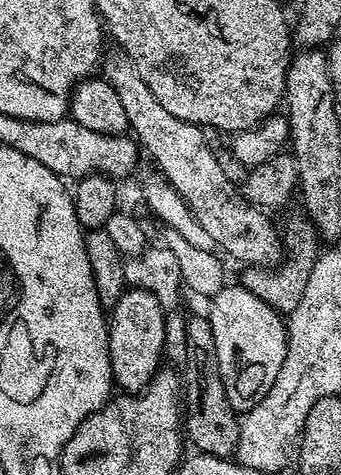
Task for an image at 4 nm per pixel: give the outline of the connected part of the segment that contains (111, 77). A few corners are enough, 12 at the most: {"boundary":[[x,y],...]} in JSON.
{"boundary":[[129,56],[104,63],[130,131],[225,254],[276,265],[270,215],[233,194],[202,127]]}

